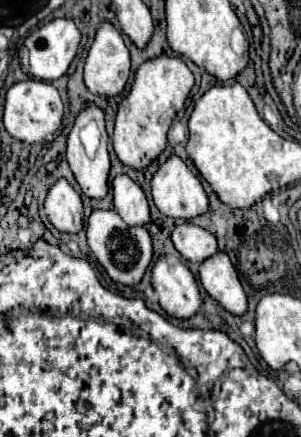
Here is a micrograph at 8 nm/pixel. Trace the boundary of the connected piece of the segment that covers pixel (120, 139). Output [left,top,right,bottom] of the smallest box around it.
[113,56,193,168]

